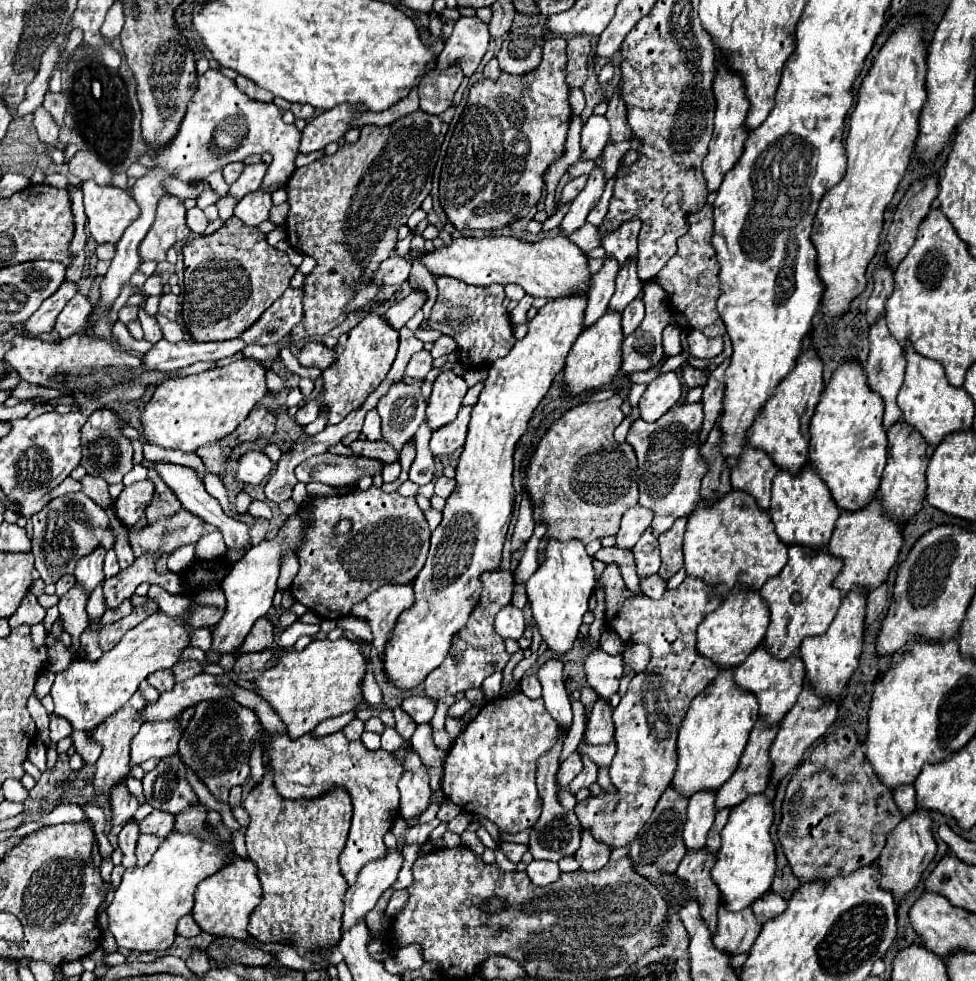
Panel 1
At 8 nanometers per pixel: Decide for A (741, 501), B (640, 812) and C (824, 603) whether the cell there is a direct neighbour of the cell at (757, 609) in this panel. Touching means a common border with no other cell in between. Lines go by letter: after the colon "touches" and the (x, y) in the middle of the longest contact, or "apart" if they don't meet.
A: touches (743, 587)
B: touches (696, 637)
C: touches (769, 614)

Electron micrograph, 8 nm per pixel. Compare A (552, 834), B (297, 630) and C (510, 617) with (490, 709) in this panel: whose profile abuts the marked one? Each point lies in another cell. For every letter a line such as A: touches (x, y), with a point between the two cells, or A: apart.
A: touches (535, 781)
B: apart
C: apart

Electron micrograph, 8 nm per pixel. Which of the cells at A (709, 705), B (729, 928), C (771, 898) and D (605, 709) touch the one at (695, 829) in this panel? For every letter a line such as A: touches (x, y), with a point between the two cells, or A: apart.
A: touches (701, 790)
B: apart
C: apart
D: apart

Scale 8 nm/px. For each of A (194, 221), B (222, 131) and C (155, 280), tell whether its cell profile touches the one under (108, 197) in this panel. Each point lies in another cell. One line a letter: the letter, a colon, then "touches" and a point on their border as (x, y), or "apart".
A: apart
B: touches (133, 220)
C: apart

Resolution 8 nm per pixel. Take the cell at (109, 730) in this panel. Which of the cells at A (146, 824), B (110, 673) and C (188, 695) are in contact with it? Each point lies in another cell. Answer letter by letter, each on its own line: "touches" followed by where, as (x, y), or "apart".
A: apart
B: touches (116, 711)
C: touches (140, 711)

